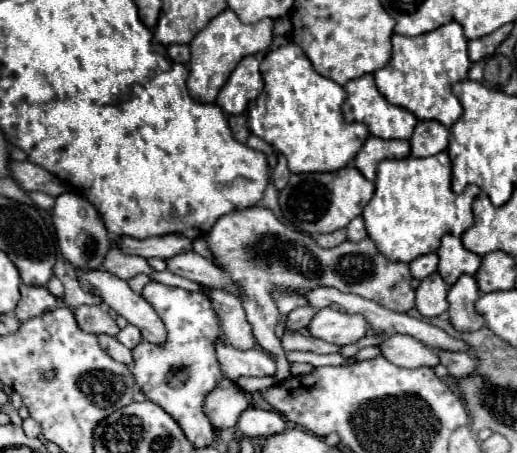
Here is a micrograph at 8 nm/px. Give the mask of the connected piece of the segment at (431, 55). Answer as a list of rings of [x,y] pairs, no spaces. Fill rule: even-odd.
[[[456,21],[418,37],[394,35],[390,63],[374,73],[376,87],[386,101],[412,111],[418,119],[434,119],[452,127],[462,117],[462,105],[452,93],[452,83],[466,79],[472,65],[466,45],[468,39]]]

